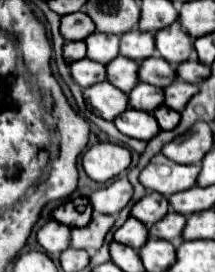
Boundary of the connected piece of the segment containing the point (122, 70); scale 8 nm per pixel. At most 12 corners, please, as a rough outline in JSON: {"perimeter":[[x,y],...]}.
{"perimeter":[[116,56],[106,80],[128,94],[136,86],[136,62]]}

